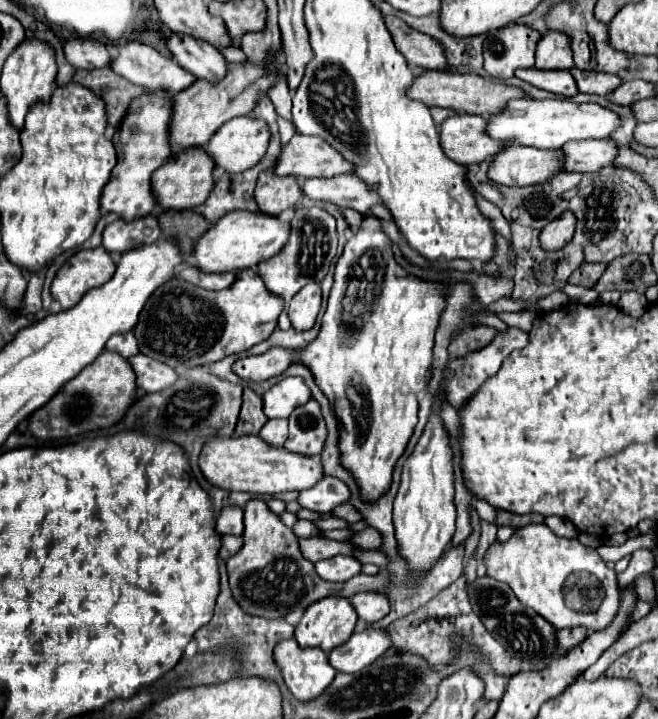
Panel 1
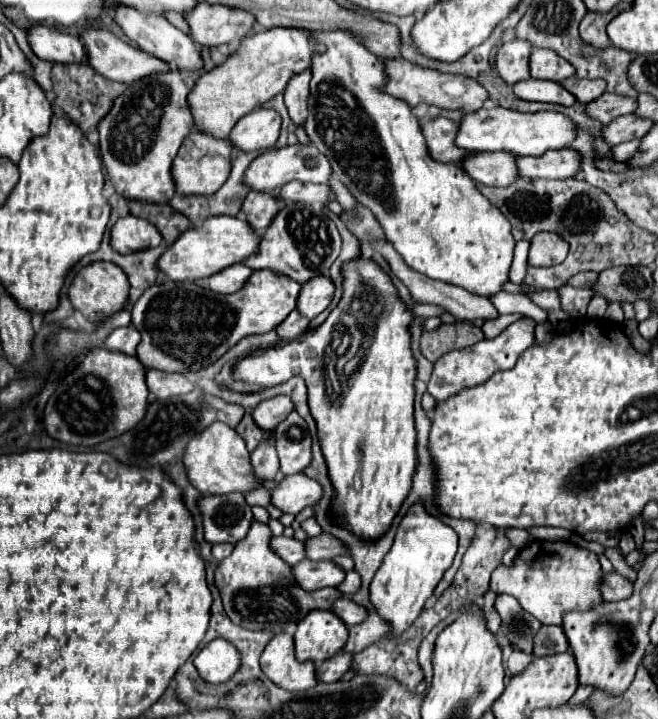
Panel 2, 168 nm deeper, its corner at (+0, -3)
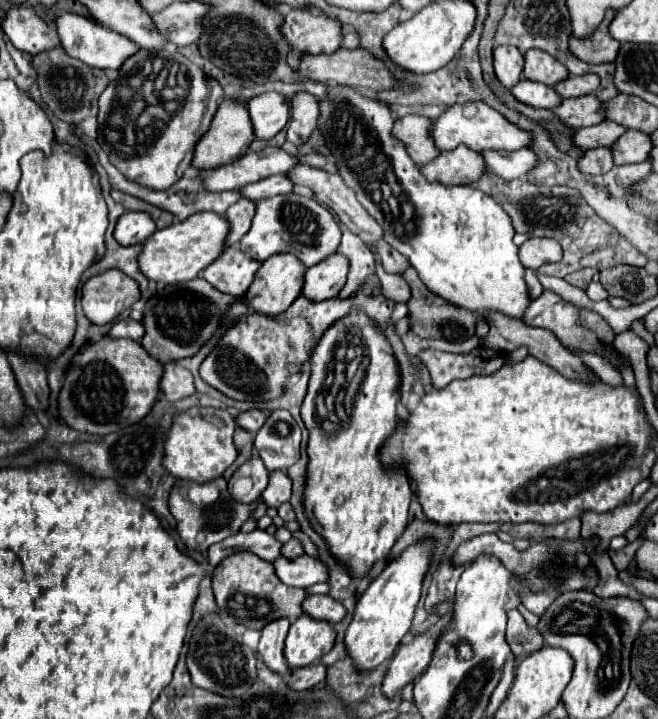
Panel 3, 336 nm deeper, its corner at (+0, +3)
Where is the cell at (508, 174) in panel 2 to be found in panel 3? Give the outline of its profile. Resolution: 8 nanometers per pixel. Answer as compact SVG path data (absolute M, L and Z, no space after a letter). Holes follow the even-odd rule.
M457 147L455 151L443 151L437 159L421 167L423 177L429 181L453 185L469 185L485 173L483 157L469 147Z

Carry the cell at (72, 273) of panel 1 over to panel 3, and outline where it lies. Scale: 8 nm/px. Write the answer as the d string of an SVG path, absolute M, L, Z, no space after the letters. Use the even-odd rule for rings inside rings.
M109 269L97 277L91 277L83 285L81 307L85 317L93 325L107 325L115 321L125 309L125 295L127 295L127 311L139 301L139 285L123 275L117 269Z

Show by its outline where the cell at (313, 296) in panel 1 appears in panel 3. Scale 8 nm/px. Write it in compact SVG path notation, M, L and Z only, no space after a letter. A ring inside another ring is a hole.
M339 253L329 255L321 263L307 269L303 295L311 301L325 301L335 297L345 285L347 271L349 271L349 259L345 255Z

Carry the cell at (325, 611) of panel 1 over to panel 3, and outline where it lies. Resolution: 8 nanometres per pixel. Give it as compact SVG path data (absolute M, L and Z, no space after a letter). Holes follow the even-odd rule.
M301 615L289 627L283 655L291 669L299 669L317 663L325 653L333 649L333 643L335 631L331 623L315 621L307 615Z

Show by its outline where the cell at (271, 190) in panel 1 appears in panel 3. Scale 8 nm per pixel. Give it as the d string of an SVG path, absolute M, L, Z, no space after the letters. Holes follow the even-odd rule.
M241 197L237 203L233 203L227 209L225 219L229 221L229 235L225 239L225 247L237 243L247 233L247 229L251 227L253 215L255 215L255 203L245 197Z

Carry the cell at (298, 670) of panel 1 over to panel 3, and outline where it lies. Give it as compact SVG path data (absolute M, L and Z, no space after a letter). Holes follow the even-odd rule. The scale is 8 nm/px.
M275 619L261 629L257 651L263 657L263 663L275 673L289 673L289 667L283 659L283 647L285 647L283 641L287 637L287 631L289 631L287 619Z

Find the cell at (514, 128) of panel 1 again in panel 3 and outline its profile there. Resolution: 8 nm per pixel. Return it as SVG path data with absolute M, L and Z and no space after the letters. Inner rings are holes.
M469 101L447 107L437 119L433 119L431 137L439 151L451 151L459 145L467 145L473 151L485 151L485 149L515 151L531 145L531 135L527 131L521 131L517 125L509 123L501 113L497 113L483 101Z

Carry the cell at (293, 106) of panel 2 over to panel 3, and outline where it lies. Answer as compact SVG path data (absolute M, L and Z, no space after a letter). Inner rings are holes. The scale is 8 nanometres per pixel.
M305 91L297 93L293 97L293 115L287 127L287 141L291 141L295 147L303 145L317 129L317 117L319 117L317 99Z

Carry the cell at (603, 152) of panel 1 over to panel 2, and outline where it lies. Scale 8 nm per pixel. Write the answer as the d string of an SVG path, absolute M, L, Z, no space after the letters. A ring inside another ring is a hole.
M555 149L539 157L517 157L519 175L525 179L569 179L581 169L581 155L575 149Z

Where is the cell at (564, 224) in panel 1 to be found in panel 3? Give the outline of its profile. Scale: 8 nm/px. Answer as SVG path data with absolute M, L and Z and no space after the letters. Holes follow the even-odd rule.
M531 237L519 247L519 259L525 269L537 271L545 263L555 263L563 255L561 245L555 239L541 239L541 237Z

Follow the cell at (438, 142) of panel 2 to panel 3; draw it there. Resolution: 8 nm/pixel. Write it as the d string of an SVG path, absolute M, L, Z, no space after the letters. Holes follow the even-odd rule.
M405 115L395 121L393 135L407 147L407 153L417 165L433 161L439 151L431 141L431 119L419 115Z

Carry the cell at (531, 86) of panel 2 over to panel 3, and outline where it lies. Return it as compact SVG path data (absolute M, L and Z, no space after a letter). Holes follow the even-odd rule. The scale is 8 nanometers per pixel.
M521 79L513 89L511 89L513 97L529 107L535 109L553 109L561 103L561 97L555 93L553 87L547 87L543 83L535 83L535 81L527 81Z

